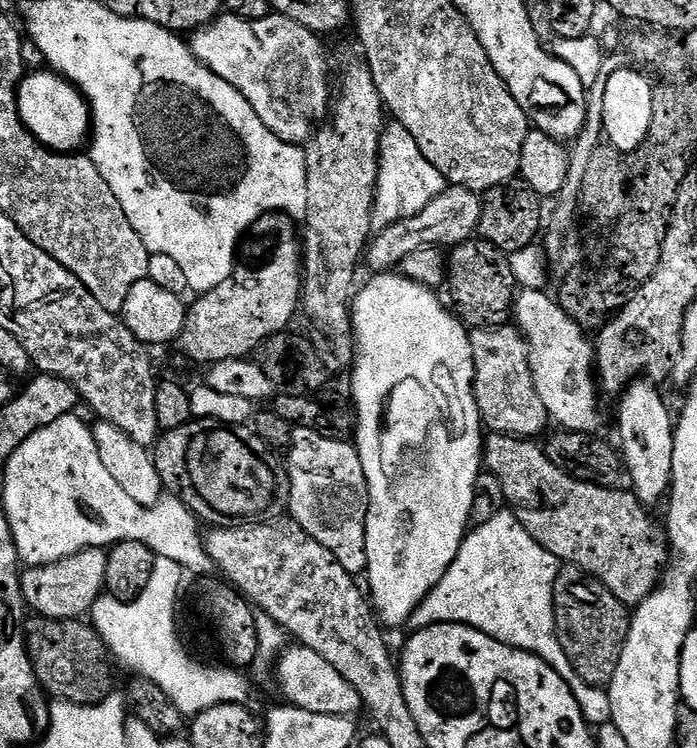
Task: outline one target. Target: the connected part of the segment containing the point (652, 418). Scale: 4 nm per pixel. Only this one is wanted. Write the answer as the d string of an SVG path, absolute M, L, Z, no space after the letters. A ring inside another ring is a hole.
M641 378L628 385L622 393L620 404L619 451L626 469L627 479L632 479L631 491L646 506L653 506L669 495L674 466L674 416L668 413L668 404L660 397L655 383Z

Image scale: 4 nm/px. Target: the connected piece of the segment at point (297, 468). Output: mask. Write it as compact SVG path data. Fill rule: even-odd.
M293 427L292 442L286 449L286 467L290 482L288 512L294 523L302 526L302 530L306 530L306 534L310 534L310 538L322 542L322 546L326 546L326 550L330 550L330 554L334 554L334 558L338 558L340 565L351 576L359 577L361 574L367 573L368 570L368 559L366 558L366 514L368 513L366 470L362 468L355 443L344 438L337 438L332 434L328 435L323 436L316 428Z

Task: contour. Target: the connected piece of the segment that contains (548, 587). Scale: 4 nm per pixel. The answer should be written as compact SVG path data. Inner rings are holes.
M511 510L499 512L490 518L490 522L475 525L465 535L448 573L414 610L410 624L413 629L435 624L469 624L506 646L533 652L572 687L589 725L599 728L612 719L608 693L604 688L592 688L578 678L556 633L554 582L561 567L561 561L524 529Z

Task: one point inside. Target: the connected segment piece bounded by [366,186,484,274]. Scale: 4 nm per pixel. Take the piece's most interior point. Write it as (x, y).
(453, 218)

